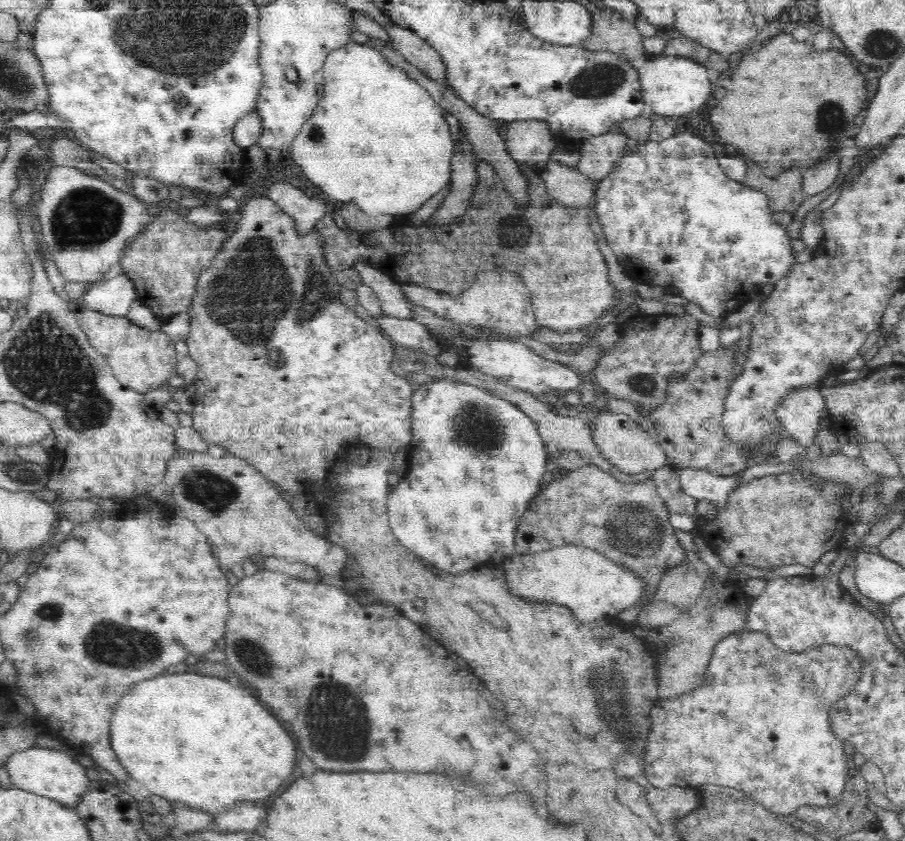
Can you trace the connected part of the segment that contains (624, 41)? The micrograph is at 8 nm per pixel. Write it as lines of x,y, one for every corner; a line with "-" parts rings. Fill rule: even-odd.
598,3
602,10
593,14
591,36
580,44
586,50
610,51
618,58
635,64
647,58
643,48
644,37
635,23
627,21
619,12

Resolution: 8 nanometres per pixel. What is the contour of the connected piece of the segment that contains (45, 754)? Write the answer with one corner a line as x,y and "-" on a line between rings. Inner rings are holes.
32,746
28,750
12,753
5,763
5,767
12,786
38,796
47,796
72,808
76,806
81,796
88,790
90,782
85,767
78,763
76,759
72,759
70,754
45,747

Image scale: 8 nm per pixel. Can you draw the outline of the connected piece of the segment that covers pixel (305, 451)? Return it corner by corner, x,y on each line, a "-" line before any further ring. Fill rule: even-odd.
249,197
242,218
235,228
229,230
229,236
223,240
220,254
205,268
199,276
194,294
192,295
190,308
187,310
190,317
190,332
185,343
188,346
189,357
196,364
196,378
194,394
191,398
190,412
192,416
192,428
200,433
200,436
210,445
220,446
230,453
231,457
243,459
259,471
275,488
281,488
290,494
296,494
291,504
304,525
312,529
320,536
327,535
327,524
320,517
320,508
328,508
334,495
327,486
328,474
336,461
348,456
347,451
354,446
367,446
378,448
380,452
396,451
398,448
407,448
412,438
412,394
415,385
410,379
399,377
390,364
394,360
394,347
392,340
374,324
362,320
340,301
340,285
332,275
332,268
327,265
324,258
325,242
318,231
310,231
306,234
296,231
294,217
286,214
280,206
268,197
-
311,483
314,483
324,496
324,502
317,502
311,492

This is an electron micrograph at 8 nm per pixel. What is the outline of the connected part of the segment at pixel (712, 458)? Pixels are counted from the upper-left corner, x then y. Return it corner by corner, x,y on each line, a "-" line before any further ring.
721,346
713,353
702,352
702,356
696,360
696,366
689,366
684,374
670,374
670,384
666,390
666,400
654,408
648,418
654,423
654,440
660,444
667,455
670,466
674,468
702,468
716,476
731,476
744,472
749,466
746,456
746,445
734,445
725,435
721,416
725,409
725,400
728,396
730,385
743,371
743,367
736,363
734,351
723,349

